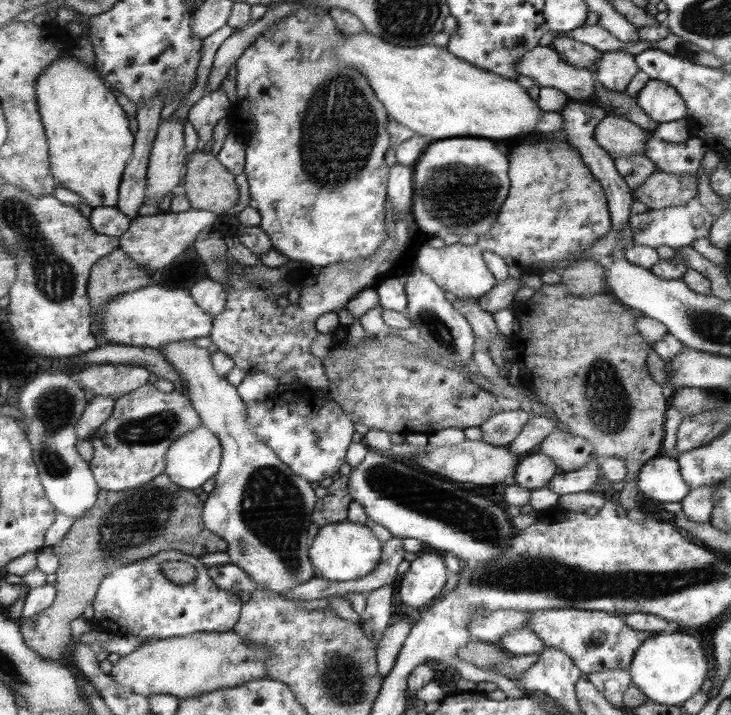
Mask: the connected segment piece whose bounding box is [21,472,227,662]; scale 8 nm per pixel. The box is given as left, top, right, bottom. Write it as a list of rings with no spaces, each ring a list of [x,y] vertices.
[[[164,472],[131,490],[100,490],[94,506],[76,518],[64,537],[51,548],[58,560],[55,599],[45,611],[21,620],[26,647],[32,648],[42,658],[62,662],[60,658],[72,638],[69,623],[81,618],[85,608],[92,607],[102,580],[117,568],[145,560],[159,550],[179,550],[200,558],[205,554],[225,553],[227,544],[205,527],[202,504],[197,496],[176,485]]]

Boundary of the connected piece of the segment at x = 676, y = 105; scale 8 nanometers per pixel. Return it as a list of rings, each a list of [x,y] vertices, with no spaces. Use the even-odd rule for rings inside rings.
[[[648,80],[635,99],[637,105],[655,122],[671,122],[683,119],[687,108],[682,96],[669,84],[659,80]]]

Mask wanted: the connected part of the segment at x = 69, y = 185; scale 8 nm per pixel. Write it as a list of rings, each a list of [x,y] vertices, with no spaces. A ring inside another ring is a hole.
[[[63,53],[54,58],[49,68],[43,69],[35,80],[35,97],[46,134],[51,174],[59,186],[78,194],[91,209],[97,206],[115,207],[118,204],[118,184],[131,158],[133,144],[127,116],[115,102],[115,96],[105,88],[103,80],[97,78],[92,65],[85,66],[74,55]]]

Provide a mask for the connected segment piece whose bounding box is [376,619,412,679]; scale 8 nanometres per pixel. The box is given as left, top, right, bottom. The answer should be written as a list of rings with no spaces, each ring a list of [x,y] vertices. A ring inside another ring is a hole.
[[[402,619],[381,633],[382,637],[378,640],[376,646],[376,660],[378,675],[382,676],[383,679],[389,674],[397,653],[411,628],[412,623],[409,620]]]

